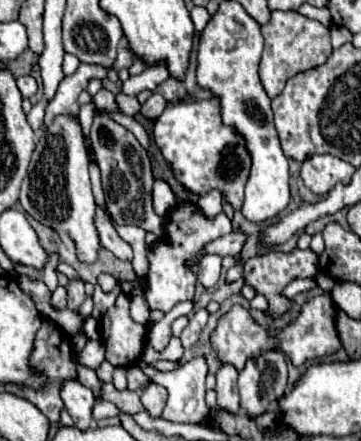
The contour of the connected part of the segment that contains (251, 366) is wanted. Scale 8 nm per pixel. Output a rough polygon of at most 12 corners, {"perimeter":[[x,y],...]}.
{"perimeter":[[262,351],[238,377],[250,417],[276,407],[288,383],[286,357]]}

